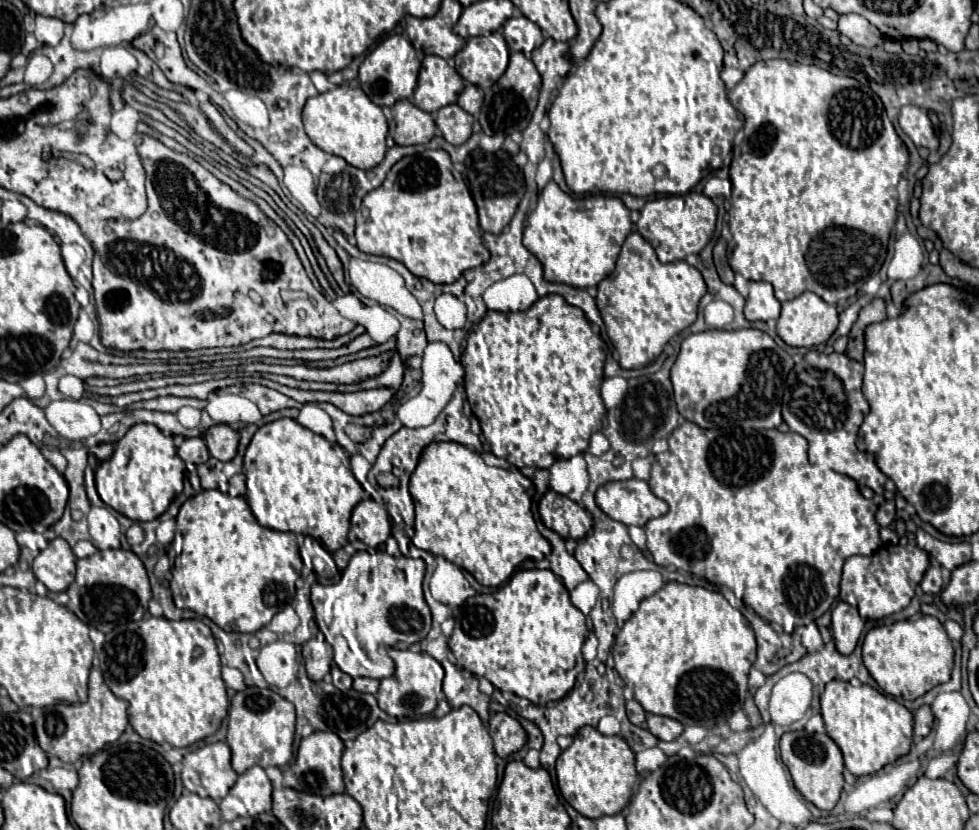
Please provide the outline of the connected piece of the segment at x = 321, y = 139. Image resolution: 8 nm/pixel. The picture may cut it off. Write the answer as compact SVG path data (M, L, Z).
M338 85L326 93L310 97L306 101L302 119L306 135L312 139L316 147L330 155L346 159L346 163L350 163L352 167L368 171L380 165L380 161L384 161L388 121L382 109L374 105L360 87Z

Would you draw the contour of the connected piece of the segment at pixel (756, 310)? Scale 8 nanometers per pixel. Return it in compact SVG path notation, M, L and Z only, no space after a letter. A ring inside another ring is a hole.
M748 281L744 317L748 321L770 321L780 317L780 301L774 297L772 285L766 281Z

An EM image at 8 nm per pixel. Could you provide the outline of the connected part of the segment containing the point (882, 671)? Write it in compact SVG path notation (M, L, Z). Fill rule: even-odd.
M930 615L870 629L862 645L862 657L866 669L880 685L880 689L892 697L902 699L918 699L932 687L946 683L954 665L952 643L942 623Z

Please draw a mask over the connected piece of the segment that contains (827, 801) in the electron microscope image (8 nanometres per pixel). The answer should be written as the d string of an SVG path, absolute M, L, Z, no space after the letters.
M806 731L784 733L780 739L780 757L792 775L794 787L804 795L804 799L808 799L810 803L814 803L818 809L824 811L830 811L838 803L838 797L844 787L842 777L844 763L838 745L826 733L822 735L818 733L810 735Z

